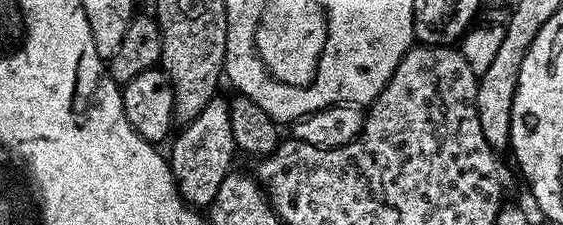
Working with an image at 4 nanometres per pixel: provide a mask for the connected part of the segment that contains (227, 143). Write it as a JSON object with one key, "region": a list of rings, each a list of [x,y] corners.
{"region":[[[215,97],[212,101],[208,101],[208,105],[200,109],[200,117],[185,124],[181,128],[182,132],[179,130],[169,144],[171,147],[170,151],[168,150],[168,162],[178,192],[182,202],[195,209],[209,208],[210,202],[214,200],[216,192],[220,189],[220,184],[224,182],[224,177],[235,166],[236,148],[229,109],[230,104],[225,98],[222,100],[222,97]]]}

